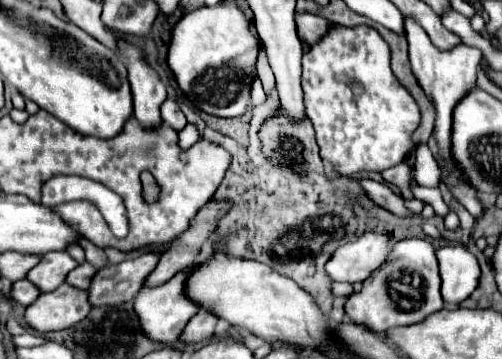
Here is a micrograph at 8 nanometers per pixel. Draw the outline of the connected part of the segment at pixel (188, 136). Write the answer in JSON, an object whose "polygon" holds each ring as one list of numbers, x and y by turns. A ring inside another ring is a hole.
{"polygon":[[193,124,185,126,181,132,179,132,179,146,187,146,187,144,195,144,199,140,199,134,197,134,197,128]]}

